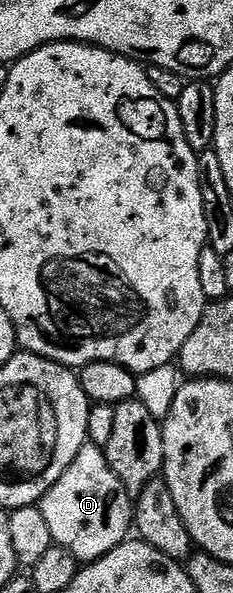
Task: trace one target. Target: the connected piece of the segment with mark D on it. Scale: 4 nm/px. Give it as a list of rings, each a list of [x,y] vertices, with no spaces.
[[[87,445],[76,453],[72,465],[64,469],[60,481],[44,493],[40,504],[48,529],[54,538],[55,547],[68,549],[79,564],[95,563],[104,558],[112,549],[127,542],[135,522],[135,508],[132,506],[131,492],[112,473],[103,448]]]

